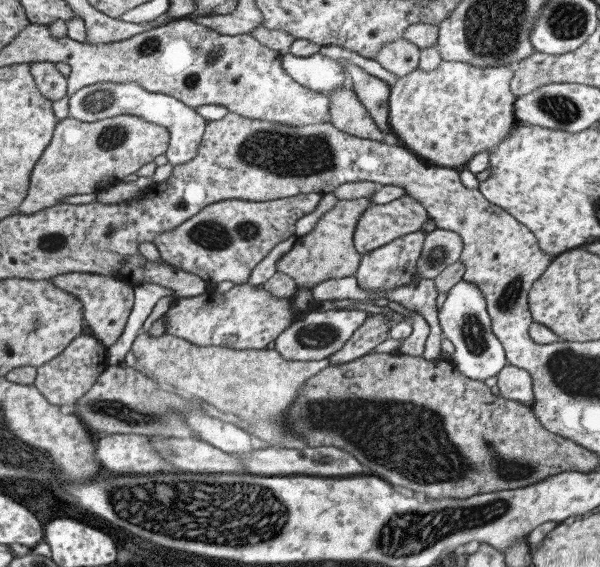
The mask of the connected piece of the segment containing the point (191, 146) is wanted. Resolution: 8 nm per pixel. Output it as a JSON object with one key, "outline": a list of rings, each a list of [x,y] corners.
{"outline":[[[134,81],[122,84],[94,83],[80,88],[68,97],[68,116],[82,122],[92,122],[114,115],[130,113],[167,128],[169,141],[164,154],[167,162],[172,166],[183,165],[196,154],[197,146],[200,144],[207,123],[195,109],[186,106],[183,102],[165,94],[148,92]]]}

